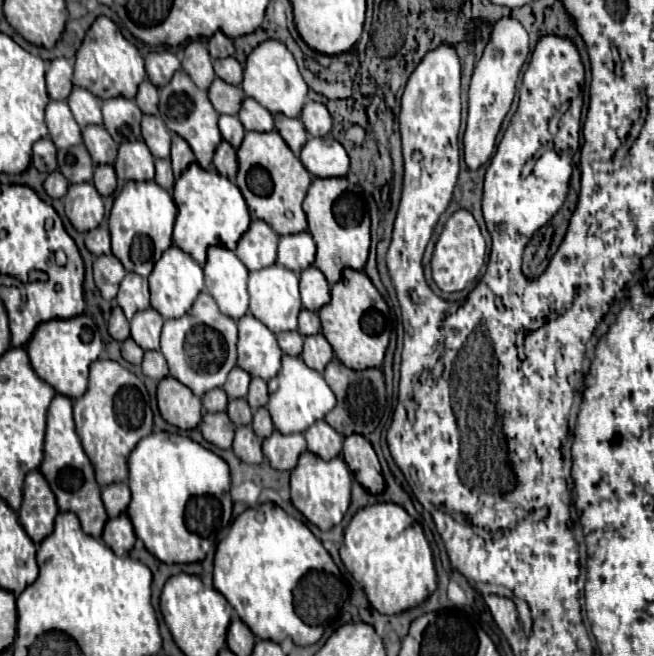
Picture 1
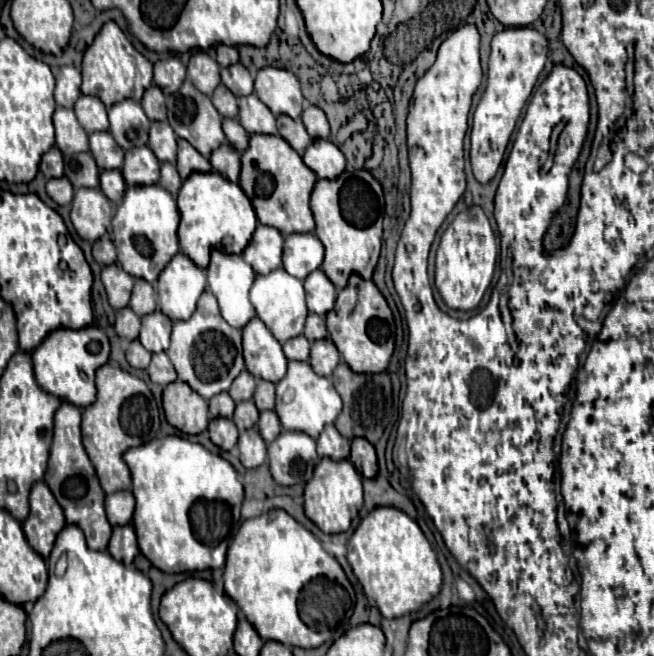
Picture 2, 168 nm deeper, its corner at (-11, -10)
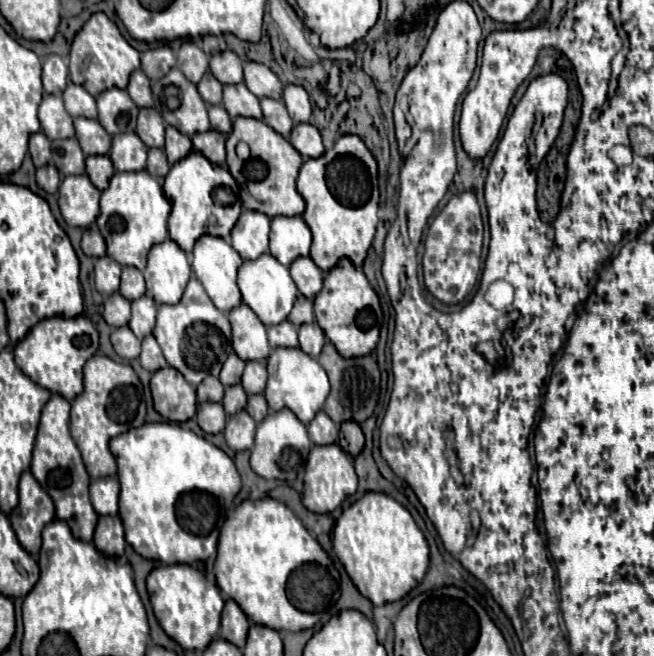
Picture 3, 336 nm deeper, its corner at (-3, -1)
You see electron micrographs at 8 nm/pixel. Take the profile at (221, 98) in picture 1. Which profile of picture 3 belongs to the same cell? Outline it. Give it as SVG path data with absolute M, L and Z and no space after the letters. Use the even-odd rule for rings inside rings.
M210 71L204 73L204 77L200 79L200 83L196 87L198 87L206 105L220 105L222 103L222 83Z

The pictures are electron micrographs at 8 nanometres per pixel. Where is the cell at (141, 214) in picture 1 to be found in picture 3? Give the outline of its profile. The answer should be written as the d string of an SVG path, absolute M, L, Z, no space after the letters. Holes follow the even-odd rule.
M116 171L100 199L98 229L106 241L108 255L120 265L132 265L144 271L146 255L152 245L168 239L166 219L170 215L170 201L166 199L160 183L148 171Z

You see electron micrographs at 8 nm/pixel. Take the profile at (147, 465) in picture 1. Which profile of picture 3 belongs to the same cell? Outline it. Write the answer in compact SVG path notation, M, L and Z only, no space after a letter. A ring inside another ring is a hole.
M175 422L144 423L132 431L112 437L110 443L112 455L118 461L120 519L124 523L126 541L134 547L134 551L146 559L160 561L164 565L194 563L215 556L220 527L226 517L226 507L220 507L218 503L230 505L240 491L240 475L232 459L222 449L208 443L204 437Z

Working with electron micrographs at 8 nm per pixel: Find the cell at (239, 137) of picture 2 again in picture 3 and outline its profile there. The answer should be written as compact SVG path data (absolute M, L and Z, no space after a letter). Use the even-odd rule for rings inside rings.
M210 105L208 107L208 115L210 115L210 123L212 123L214 131L220 131L224 135L228 135L232 131L232 119L224 111L222 105Z

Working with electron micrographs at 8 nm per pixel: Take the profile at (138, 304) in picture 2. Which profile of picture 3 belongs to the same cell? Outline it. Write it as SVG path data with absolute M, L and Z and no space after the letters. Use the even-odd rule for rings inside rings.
M122 267L120 295L124 295L128 301L140 299L144 295L144 277L136 267Z

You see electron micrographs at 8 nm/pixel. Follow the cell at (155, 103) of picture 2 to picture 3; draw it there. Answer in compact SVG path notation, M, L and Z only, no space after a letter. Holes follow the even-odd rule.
M140 69L132 71L126 91L128 91L128 95L132 97L132 101L134 101L138 107L150 107L150 105L152 105L150 79L148 79Z

